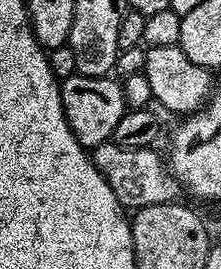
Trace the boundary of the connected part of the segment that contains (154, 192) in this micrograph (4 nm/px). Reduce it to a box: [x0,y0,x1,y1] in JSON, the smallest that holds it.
[91,143,183,209]

